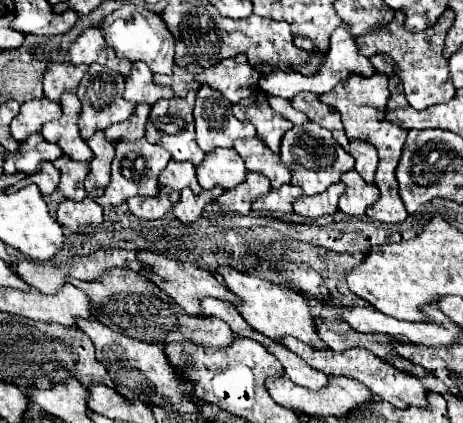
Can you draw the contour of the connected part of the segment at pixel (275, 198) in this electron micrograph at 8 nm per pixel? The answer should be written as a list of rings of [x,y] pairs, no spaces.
[[[283,185],[279,191],[271,191],[265,197],[253,201],[255,211],[279,211],[293,213],[293,203],[303,195],[303,191],[295,185]]]

